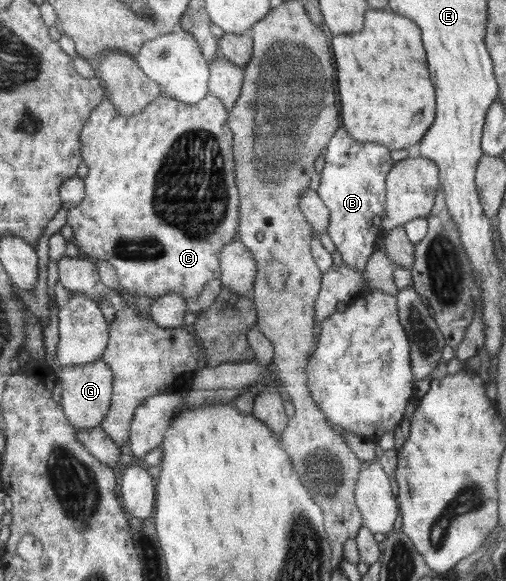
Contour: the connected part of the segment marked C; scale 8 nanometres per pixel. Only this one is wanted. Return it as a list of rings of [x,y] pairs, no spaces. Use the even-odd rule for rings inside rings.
[[[106,92],[104,101],[97,106],[90,119],[86,121],[85,128],[81,134],[83,161],[90,166],[90,174],[85,179],[86,198],[75,208],[69,211],[68,224],[74,232],[73,240],[82,250],[83,256],[90,260],[106,261],[119,274],[121,286],[130,295],[147,296],[152,299],[164,296],[168,293],[176,293],[186,298],[196,298],[202,294],[205,284],[210,280],[221,278],[221,252],[223,248],[234,242],[239,236],[240,228],[240,192],[236,186],[236,168],[234,164],[234,152],[232,152],[232,142],[234,135],[229,125],[229,111],[221,98],[208,93],[202,102],[188,104],[176,98],[166,95],[160,96],[144,112],[132,118],[123,117],[118,114],[118,110]],[[200,182],[204,184],[204,200],[200,198]]]

